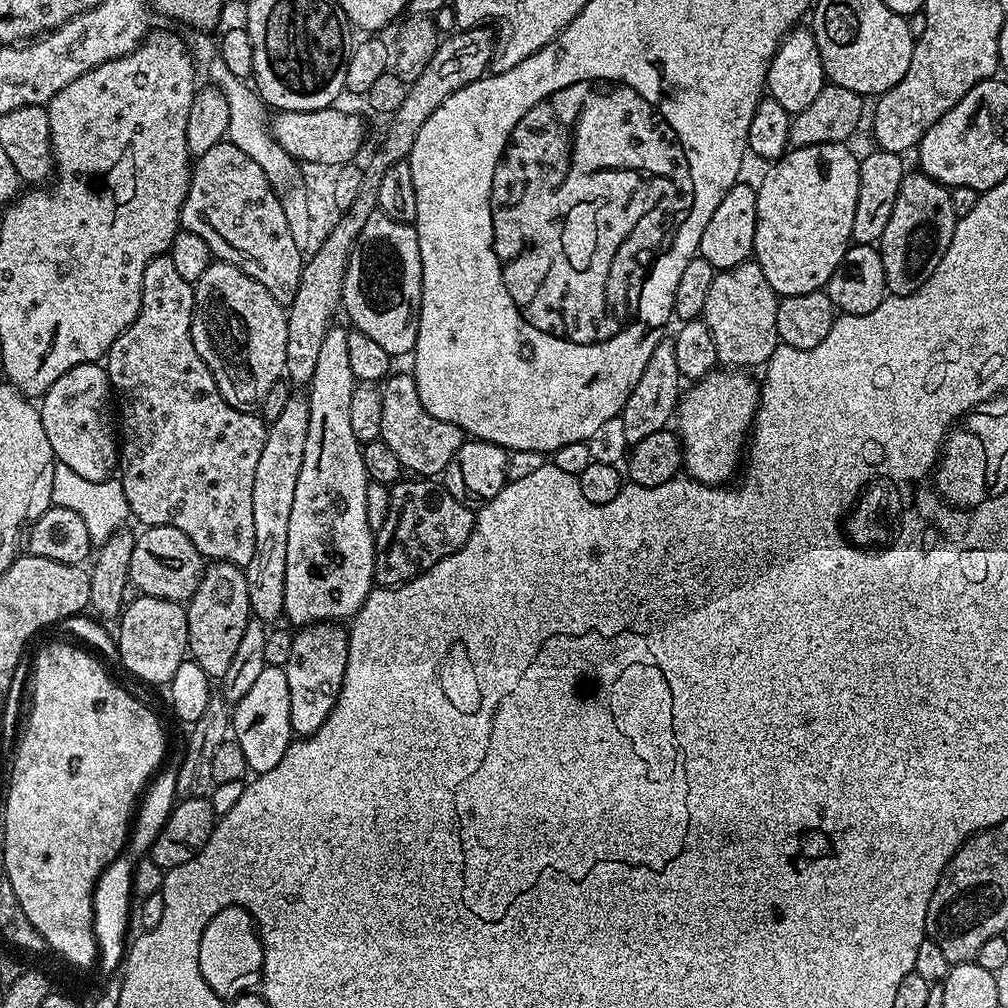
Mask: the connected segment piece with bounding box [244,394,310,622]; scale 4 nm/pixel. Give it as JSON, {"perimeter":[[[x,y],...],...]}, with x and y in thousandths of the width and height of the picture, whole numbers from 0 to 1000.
{"perimeter":[[[290,391],[280,411],[265,422],[264,442],[252,466],[252,554],[242,564],[246,602],[255,615],[277,616],[284,593],[284,537],[288,530],[288,506],[292,503],[292,482],[300,470],[300,450],[304,450],[304,431],[308,427],[305,392]]]}

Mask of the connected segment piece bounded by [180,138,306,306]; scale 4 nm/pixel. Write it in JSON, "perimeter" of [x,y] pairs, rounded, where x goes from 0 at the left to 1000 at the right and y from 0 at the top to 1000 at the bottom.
{"perimeter":[[[224,137],[208,145],[204,153],[193,156],[187,191],[179,209],[180,223],[189,223],[187,221],[193,214],[202,217],[207,226],[205,229],[211,235],[214,233],[220,241],[227,242],[232,249],[239,250],[258,265],[245,267],[248,276],[260,280],[277,302],[285,304],[292,300],[296,280],[300,280],[304,254],[288,232],[282,199],[264,177],[260,165]]]}

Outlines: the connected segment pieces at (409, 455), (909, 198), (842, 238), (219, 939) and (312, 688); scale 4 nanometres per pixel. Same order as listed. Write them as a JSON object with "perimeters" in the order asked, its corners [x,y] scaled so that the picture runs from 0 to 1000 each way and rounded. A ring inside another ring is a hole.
{"perimeters":[[[[390,368],[380,378],[377,385],[379,395],[379,427],[377,436],[391,446],[392,453],[401,466],[417,474],[433,474],[442,466],[446,454],[454,447],[462,436],[454,423],[446,419],[438,419],[419,403],[419,395],[415,395],[415,383],[408,368]]],[[[914,169],[902,170],[898,174],[891,196],[887,196],[883,220],[879,220],[879,228],[875,228],[875,236],[871,239],[875,268],[884,293],[907,292],[923,277],[931,260],[935,260],[935,252],[938,252],[938,244],[942,244],[946,236],[949,217],[939,186]]],[[[840,142],[813,143],[786,147],[778,152],[750,187],[750,227],[748,228],[748,260],[760,272],[760,280],[771,295],[813,290],[831,268],[831,260],[846,241],[847,204],[851,204],[851,173],[853,159]]],[[[222,901],[200,923],[198,932],[198,961],[204,978],[212,982],[219,993],[229,994],[235,988],[249,985],[259,975],[262,962],[262,937],[258,934],[258,922],[243,901]]],[[[318,617],[299,622],[292,630],[288,657],[282,660],[284,681],[288,681],[288,720],[295,731],[311,730],[323,716],[339,685],[345,656],[345,623],[333,617]]]]}

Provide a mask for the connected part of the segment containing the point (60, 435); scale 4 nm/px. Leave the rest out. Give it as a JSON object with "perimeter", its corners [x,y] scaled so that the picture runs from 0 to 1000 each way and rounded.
{"perimeter":[[[98,360],[78,361],[65,367],[65,371],[62,371],[62,375],[44,389],[38,404],[46,435],[50,435],[50,446],[54,446],[59,459],[69,462],[69,466],[76,468],[80,474],[89,474],[89,478],[101,478],[116,467],[117,421],[113,416],[113,390],[106,364]]]}

